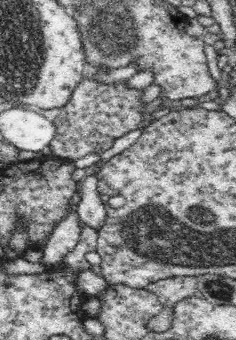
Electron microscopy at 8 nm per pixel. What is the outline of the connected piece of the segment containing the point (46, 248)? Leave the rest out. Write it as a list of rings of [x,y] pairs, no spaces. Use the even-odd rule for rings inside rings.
[[[71,212],[53,229],[42,248],[41,264],[45,269],[59,266],[64,257],[79,243],[81,225],[78,213]]]

